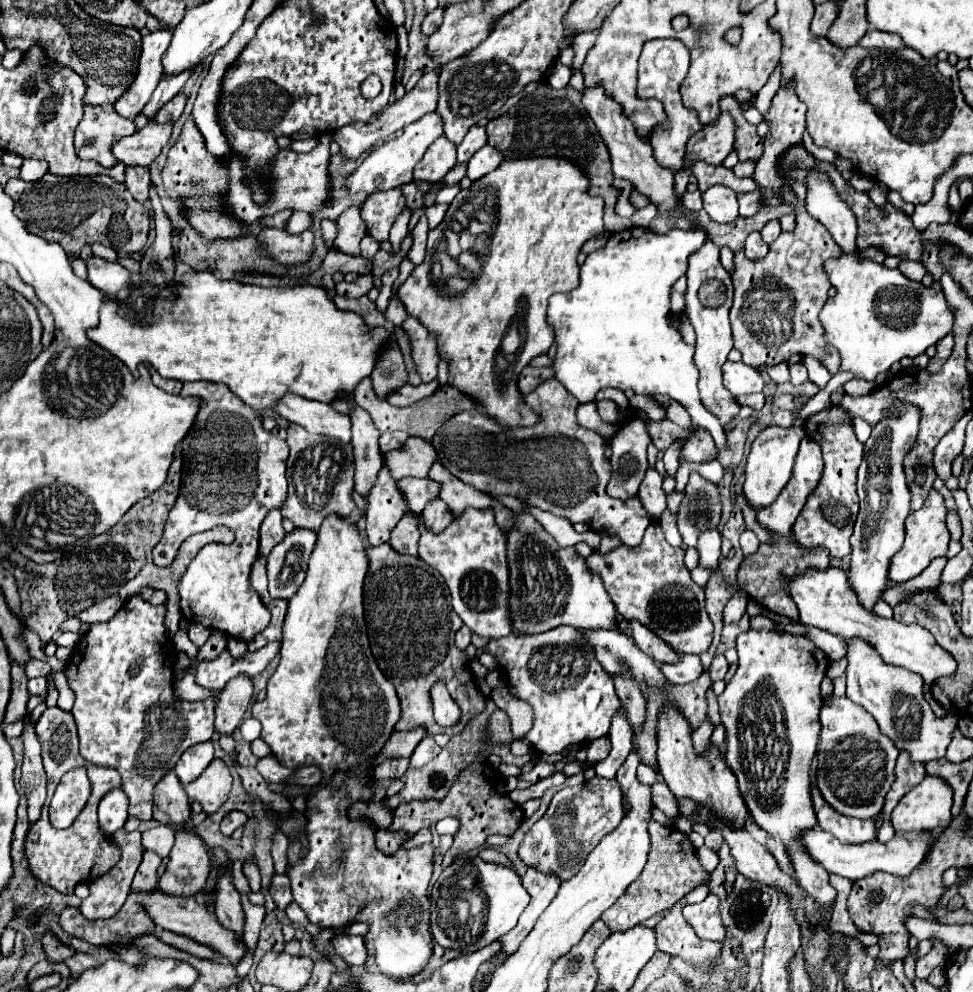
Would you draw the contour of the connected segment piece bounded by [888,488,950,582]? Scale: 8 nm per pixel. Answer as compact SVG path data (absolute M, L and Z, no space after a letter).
M932 488L932 492L928 494L928 500L924 504L922 510L918 512L910 512L906 518L906 540L902 550L892 558L890 562L890 570L888 570L888 578L892 582L906 582L912 576L918 576L928 564L930 560L938 558L938 556L946 556L948 552L948 542L950 542L950 532L946 528L946 506L944 506L944 498L938 490Z

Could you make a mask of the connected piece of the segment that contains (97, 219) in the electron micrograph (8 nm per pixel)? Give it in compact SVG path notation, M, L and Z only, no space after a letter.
M44 174L44 178L38 182L24 182L22 178L10 178L4 186L6 194L14 200L14 212L20 216L20 220L26 222L28 232L48 240L58 242L68 254L80 254L84 246L92 246L96 242L110 246L114 250L124 252L138 252L146 244L146 236L150 230L150 208L144 204L138 204L128 188L122 182L116 182L112 176L96 174L96 176L56 176L56 174Z

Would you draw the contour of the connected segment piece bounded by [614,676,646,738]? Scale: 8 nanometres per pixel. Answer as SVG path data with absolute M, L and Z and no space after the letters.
M614 676L614 686L616 686L616 694L622 702L624 708L624 716L632 726L632 738L638 736L638 732L642 730L642 724L646 720L646 698L644 692L630 680L618 678Z

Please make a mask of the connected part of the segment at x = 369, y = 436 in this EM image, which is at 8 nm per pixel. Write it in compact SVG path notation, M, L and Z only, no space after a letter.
M360 406L350 414L352 418L352 446L354 446L354 482L360 496L368 496L376 476L382 468L382 454L378 448L380 432L372 424L372 418Z

